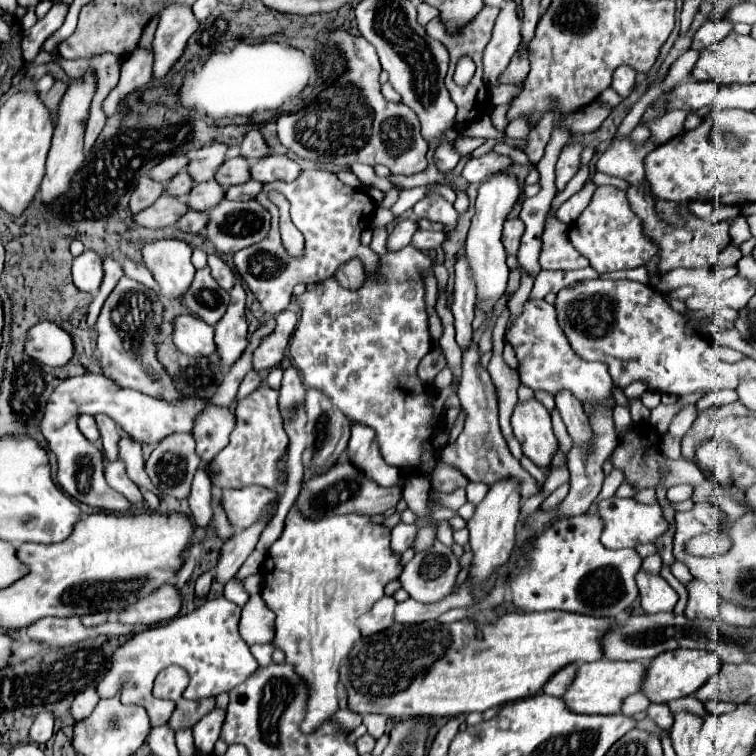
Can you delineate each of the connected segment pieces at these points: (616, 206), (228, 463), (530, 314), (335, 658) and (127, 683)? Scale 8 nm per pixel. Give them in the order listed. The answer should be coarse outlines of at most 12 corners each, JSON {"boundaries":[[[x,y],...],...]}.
{"boundaries":[[[597,187],[569,241],[599,273],[659,255],[625,191]],[[279,393],[237,403],[229,445],[211,461],[221,489],[279,487],[287,451]],[[527,299],[505,339],[519,379],[615,407],[601,361],[577,357],[555,307]],[[293,505],[261,593],[307,687],[305,735],[339,665],[403,571],[369,515]],[[219,597],[135,633],[111,657],[101,697],[145,707],[151,727],[175,703],[153,697],[169,665],[185,699],[229,693],[257,671]]]}

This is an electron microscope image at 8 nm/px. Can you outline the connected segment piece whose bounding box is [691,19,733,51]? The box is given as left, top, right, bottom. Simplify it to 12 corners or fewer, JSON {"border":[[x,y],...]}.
{"border":[[729,19],[707,21],[693,37],[693,49],[709,47],[733,31]]}

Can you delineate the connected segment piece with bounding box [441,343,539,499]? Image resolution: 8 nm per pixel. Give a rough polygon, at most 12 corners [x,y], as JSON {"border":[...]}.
{"border":[[477,343],[463,355],[465,427],[441,461],[487,485],[509,475],[523,499],[535,479],[509,453],[495,385]]}

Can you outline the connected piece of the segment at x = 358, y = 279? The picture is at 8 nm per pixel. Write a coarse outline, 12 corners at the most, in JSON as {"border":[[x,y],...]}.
{"border":[[357,259],[345,263],[335,273],[343,287],[357,291],[365,273]]}

